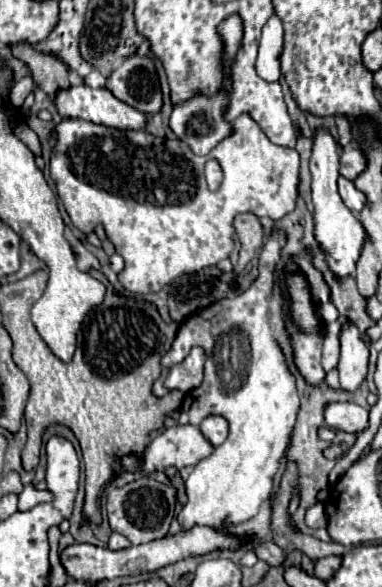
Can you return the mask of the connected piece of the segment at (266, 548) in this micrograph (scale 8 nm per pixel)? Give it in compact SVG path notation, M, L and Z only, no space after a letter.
M263 540L263 542L259 542L253 550L255 550L255 554L257 554L259 560L265 560L265 562L271 564L271 566L281 564L283 558L285 558L285 552L283 552L273 540Z

